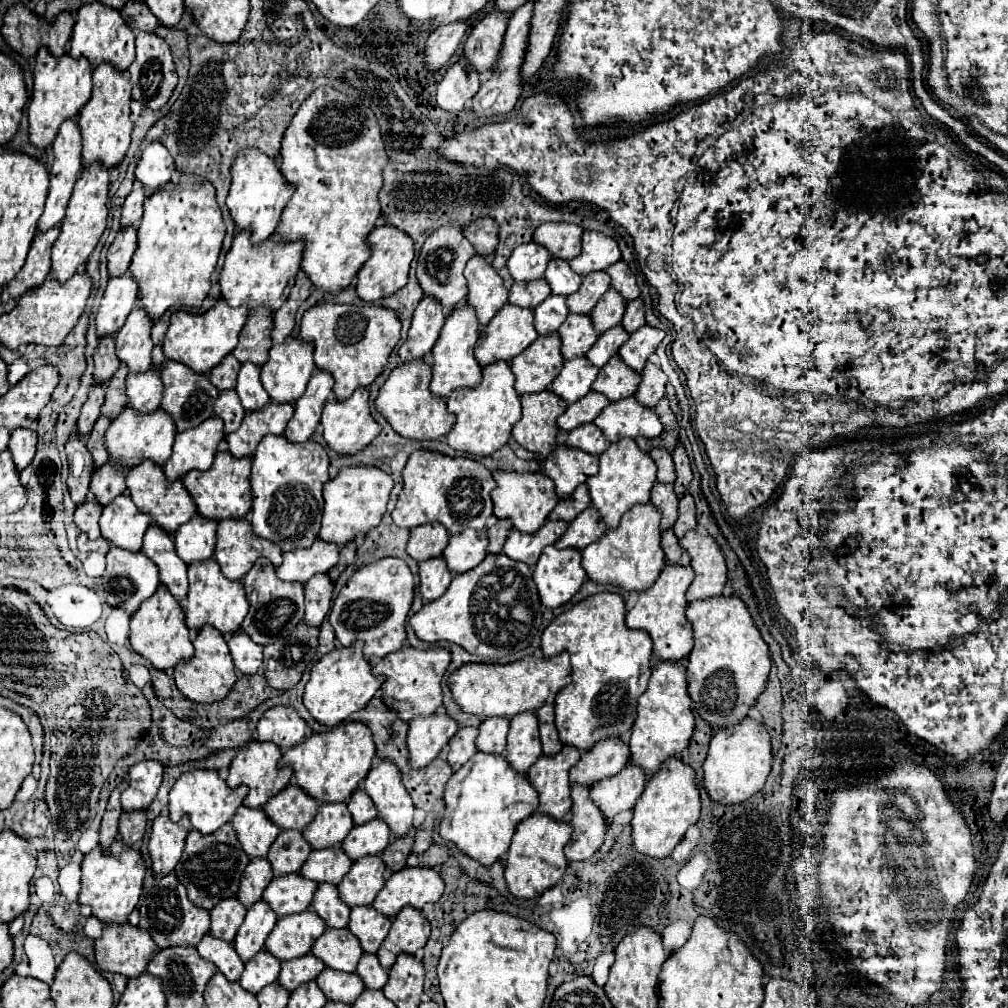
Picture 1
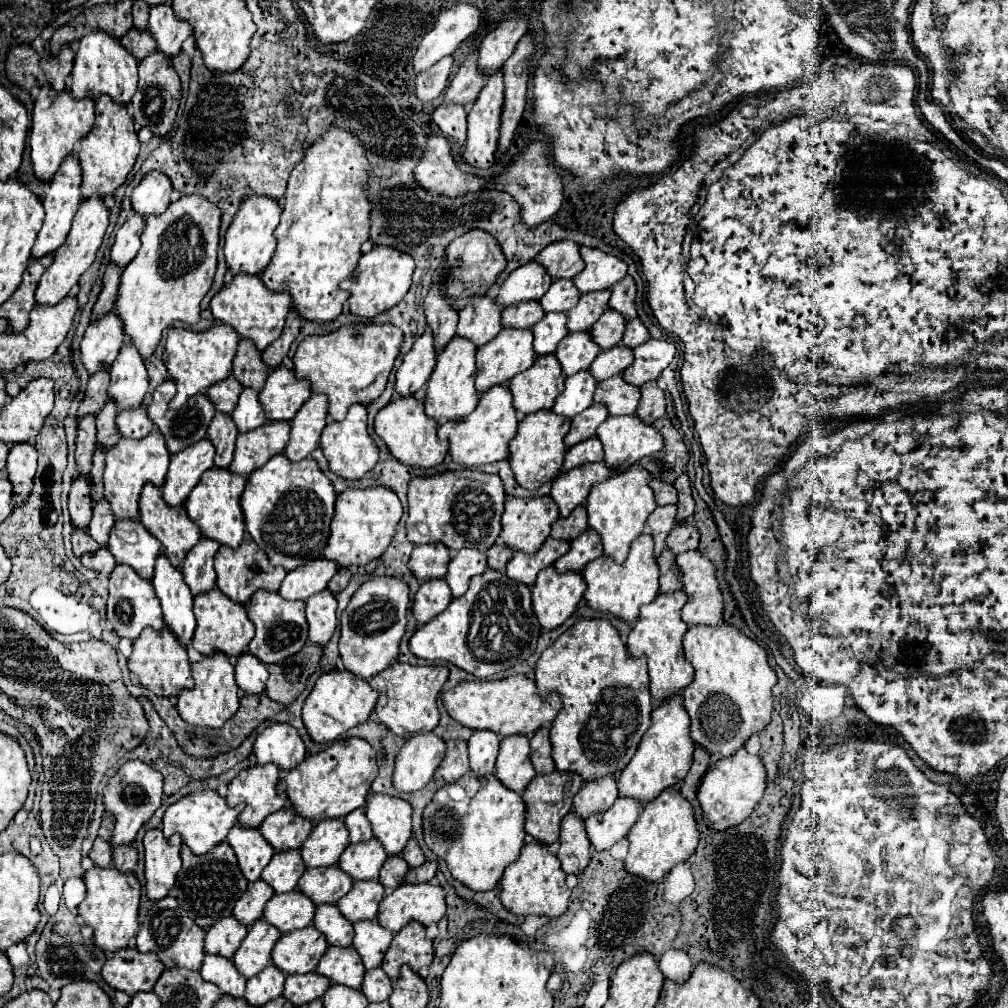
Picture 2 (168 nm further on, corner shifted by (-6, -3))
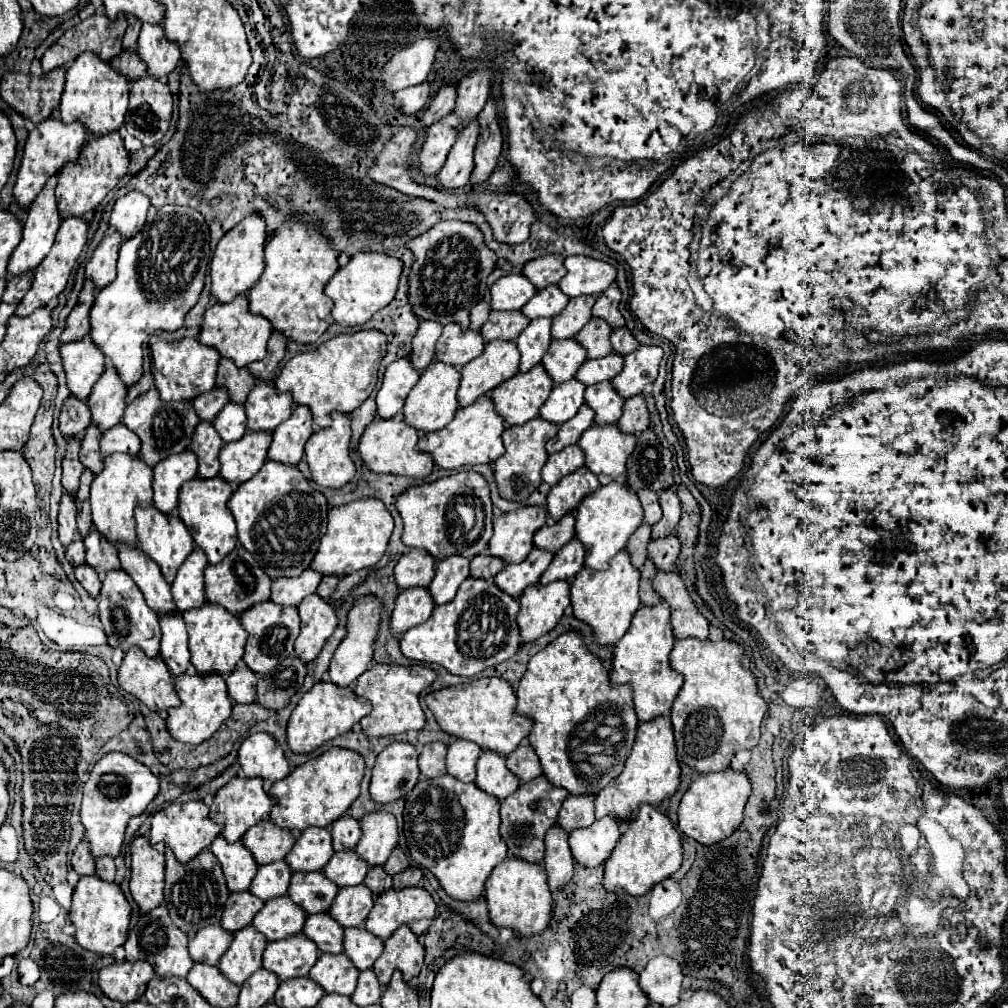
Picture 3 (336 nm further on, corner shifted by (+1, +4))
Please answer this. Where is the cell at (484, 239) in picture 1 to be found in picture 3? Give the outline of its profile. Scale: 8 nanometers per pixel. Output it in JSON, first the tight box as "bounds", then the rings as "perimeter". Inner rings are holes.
{"bounds":[410,221,496,329],"perimeter":[[[442,221],[440,225],[434,225],[428,233],[422,233],[420,237],[412,239],[410,249],[416,255],[416,261],[412,265],[410,273],[410,301],[414,307],[414,313],[418,319],[432,319],[446,325],[448,321],[456,321],[462,325],[462,329],[468,327],[468,315],[470,309],[484,299],[484,293],[488,289],[488,275],[496,269],[496,253],[486,247],[482,231],[474,223],[462,223],[462,221]]]}

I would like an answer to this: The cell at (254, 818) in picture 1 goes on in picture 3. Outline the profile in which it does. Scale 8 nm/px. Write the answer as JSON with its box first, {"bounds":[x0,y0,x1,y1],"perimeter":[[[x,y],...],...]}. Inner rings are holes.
{"bounds":[210,835,256,891],"perimeter":[[[222,835],[214,839],[210,851],[218,857],[230,891],[246,891],[256,875],[256,861],[242,841],[228,843]]]}

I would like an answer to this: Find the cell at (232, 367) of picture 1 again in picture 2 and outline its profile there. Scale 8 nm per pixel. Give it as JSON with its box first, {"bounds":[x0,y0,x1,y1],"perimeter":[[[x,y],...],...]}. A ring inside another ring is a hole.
{"bounds":[207,376,241,414],"perimeter":[[[233,376],[221,380],[221,384],[215,384],[207,390],[207,398],[213,402],[215,410],[223,414],[231,414],[235,410],[239,394],[241,394],[241,386]]]}

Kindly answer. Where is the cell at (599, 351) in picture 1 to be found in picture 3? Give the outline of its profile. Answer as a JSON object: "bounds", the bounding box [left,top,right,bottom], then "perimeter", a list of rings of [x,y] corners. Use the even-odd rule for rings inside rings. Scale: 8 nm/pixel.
{"bounds":[576,353,622,385],"perimeter":[[[610,353],[600,359],[586,359],[578,369],[576,377],[584,381],[584,385],[594,385],[612,379],[614,375],[620,373],[620,369],[622,369],[622,357],[618,357],[618,353]]]}

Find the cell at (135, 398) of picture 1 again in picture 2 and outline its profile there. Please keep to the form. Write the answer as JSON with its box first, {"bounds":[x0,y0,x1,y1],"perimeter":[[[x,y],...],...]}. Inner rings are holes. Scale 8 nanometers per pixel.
{"bounds":[115,406,153,438],"perimeter":[[[141,406],[137,410],[127,410],[127,412],[119,412],[115,426],[121,434],[121,438],[143,438],[153,430],[153,424],[147,416],[147,408]]]}

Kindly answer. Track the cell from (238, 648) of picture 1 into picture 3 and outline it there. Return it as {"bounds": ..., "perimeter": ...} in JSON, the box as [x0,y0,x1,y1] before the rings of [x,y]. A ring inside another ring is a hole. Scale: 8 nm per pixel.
{"bounds":[226,663,256,703],"perimeter":[[[240,663],[230,675],[226,675],[228,693],[236,703],[252,703],[256,701],[256,673],[248,669],[248,665]]]}

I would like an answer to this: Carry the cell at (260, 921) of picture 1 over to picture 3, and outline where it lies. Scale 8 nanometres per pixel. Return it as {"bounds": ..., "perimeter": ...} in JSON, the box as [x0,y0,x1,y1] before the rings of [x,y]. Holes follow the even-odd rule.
{"bounds":[218,925,268,985],"perimeter":[[[252,925],[234,933],[234,941],[230,949],[222,955],[218,969],[228,975],[228,979],[236,985],[242,985],[254,971],[262,967],[262,953],[266,949],[268,939],[260,937],[260,931]]]}

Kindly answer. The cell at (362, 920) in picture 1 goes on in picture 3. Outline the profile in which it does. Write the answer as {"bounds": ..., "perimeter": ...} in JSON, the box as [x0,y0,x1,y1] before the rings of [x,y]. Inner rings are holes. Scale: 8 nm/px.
{"bounds":[344,927,382,971],"perimeter":[[[364,927],[344,929],[344,953],[352,959],[358,971],[370,969],[382,953],[382,939]]]}

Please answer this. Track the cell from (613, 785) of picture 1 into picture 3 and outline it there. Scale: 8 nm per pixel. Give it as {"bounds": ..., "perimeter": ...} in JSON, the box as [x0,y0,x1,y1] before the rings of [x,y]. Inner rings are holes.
{"bounds":[570,817,620,867],"perimeter":[[[602,817],[590,827],[574,829],[570,833],[572,857],[586,867],[596,867],[608,859],[620,835],[620,821],[616,817]]]}

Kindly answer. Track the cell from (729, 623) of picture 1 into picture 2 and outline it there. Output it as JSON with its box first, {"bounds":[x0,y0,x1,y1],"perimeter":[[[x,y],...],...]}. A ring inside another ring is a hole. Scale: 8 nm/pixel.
{"bounds":[683,624,777,758],"perimeter":[[[729,624],[691,626],[683,648],[685,660],[695,668],[695,678],[683,692],[683,706],[691,720],[689,734],[711,756],[729,758],[747,738],[761,734],[771,722],[777,674],[767,664],[767,652]]]}

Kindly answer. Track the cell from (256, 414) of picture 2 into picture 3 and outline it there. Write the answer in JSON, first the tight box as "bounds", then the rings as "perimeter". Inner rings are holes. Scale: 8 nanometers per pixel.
{"bounds":[212,403,246,443],"perimeter":[[[228,403],[212,421],[224,443],[238,441],[246,433],[246,409],[242,403]]]}

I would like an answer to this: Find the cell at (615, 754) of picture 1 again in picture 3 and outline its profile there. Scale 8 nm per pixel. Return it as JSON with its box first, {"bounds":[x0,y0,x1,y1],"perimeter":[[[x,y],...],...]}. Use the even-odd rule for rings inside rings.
{"bounds":[558,795,594,831],"perimeter":[[[570,795],[564,799],[558,825],[566,831],[594,823],[594,795]]]}

